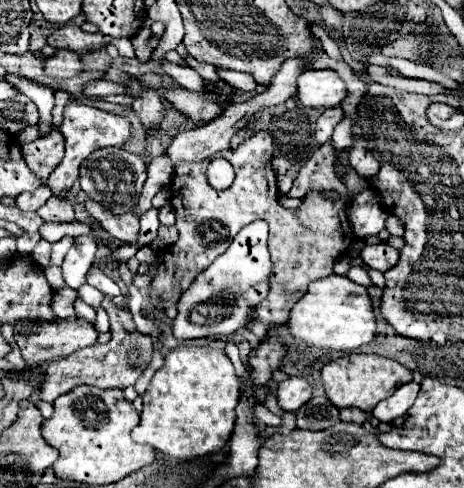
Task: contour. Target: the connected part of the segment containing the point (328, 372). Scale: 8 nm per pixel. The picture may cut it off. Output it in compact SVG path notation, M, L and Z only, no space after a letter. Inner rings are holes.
M346 354L340 356L322 368L322 384L324 392L336 408L354 406L364 412L372 412L376 404L388 398L398 386L412 380L412 372L404 368L400 362L392 358L384 358L378 354Z

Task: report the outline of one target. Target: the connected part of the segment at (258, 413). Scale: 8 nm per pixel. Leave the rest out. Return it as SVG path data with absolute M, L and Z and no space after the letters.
M263 404L252 407L252 412L262 424L277 427L282 423L281 418L270 412Z

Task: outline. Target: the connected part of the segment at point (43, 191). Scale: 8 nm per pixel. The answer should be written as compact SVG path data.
M42 184L34 192L22 192L20 196L16 196L16 206L20 210L38 210L42 204L46 204L46 200L50 196L52 196L52 192L48 190L46 184Z

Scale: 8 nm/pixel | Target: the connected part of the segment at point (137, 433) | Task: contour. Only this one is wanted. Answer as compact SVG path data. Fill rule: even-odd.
M176 346L166 358L164 358L164 366L154 374L154 378L150 380L148 384L148 390L144 392L142 396L142 402L144 402L144 410L140 414L140 424L132 430L132 440L134 442L140 442L140 444L150 444L154 446L156 450L168 454L168 456L174 456L174 458L194 458L194 456L204 456L204 454L210 454L210 452L218 452L224 448L226 440L230 438L232 430L234 430L234 420L236 420L236 412L234 408L238 406L238 398L240 398L240 382L234 374L234 366L230 362L230 358L226 356L224 350L214 350L214 348L202 348L202 346Z

